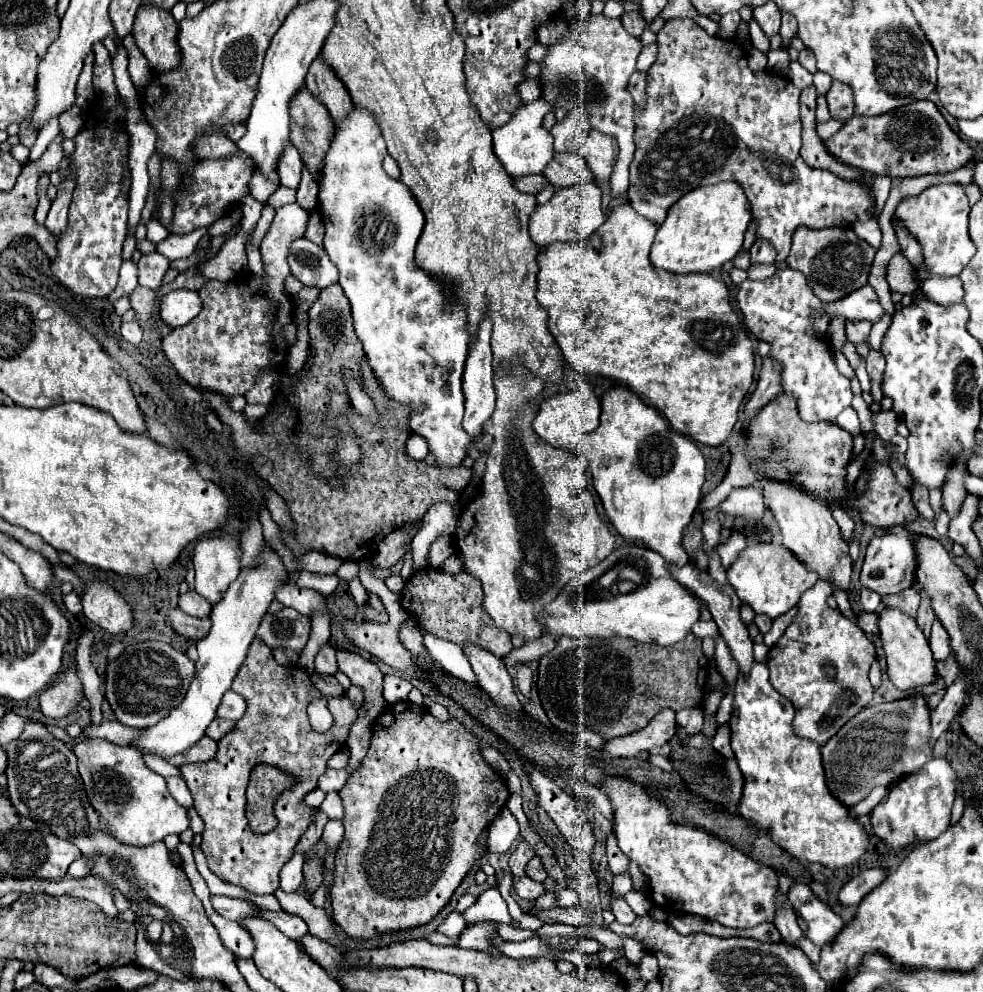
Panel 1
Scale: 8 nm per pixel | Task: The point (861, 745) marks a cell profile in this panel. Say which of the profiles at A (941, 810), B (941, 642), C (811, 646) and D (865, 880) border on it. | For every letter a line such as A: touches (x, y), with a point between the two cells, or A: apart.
A: touches (910, 773)
B: apart
C: touches (841, 727)
D: apart

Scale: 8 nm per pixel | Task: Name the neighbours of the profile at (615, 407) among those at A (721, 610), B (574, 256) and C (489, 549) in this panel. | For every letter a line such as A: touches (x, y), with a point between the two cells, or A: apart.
A: touches (682, 567)
B: touches (658, 410)
C: touches (583, 457)

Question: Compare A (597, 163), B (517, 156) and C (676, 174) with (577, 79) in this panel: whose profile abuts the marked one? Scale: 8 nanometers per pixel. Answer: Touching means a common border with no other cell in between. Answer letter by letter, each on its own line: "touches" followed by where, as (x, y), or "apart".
A: touches (616, 146)
B: touches (546, 102)
C: touches (634, 151)

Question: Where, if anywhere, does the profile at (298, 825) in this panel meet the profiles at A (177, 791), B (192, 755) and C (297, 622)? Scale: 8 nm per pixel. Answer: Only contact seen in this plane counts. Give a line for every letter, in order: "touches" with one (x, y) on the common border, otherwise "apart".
A: touches (189, 789)
B: touches (204, 761)
C: touches (264, 642)

